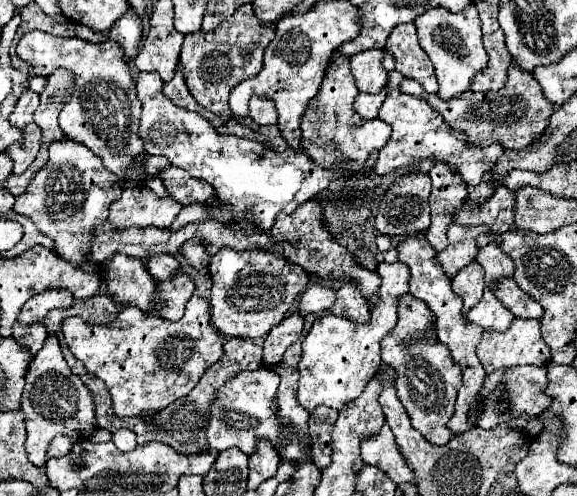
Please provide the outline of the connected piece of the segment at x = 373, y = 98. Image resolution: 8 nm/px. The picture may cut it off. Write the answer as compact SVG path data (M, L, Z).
M383 87L379 93L357 93L353 107L363 119L375 119L387 93L389 93L387 87Z

